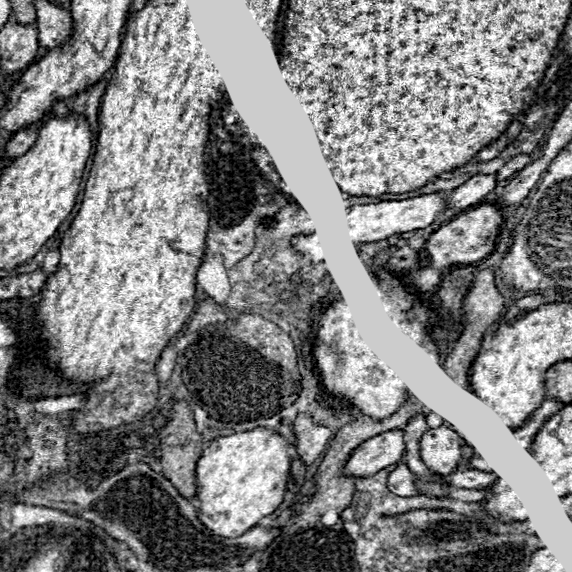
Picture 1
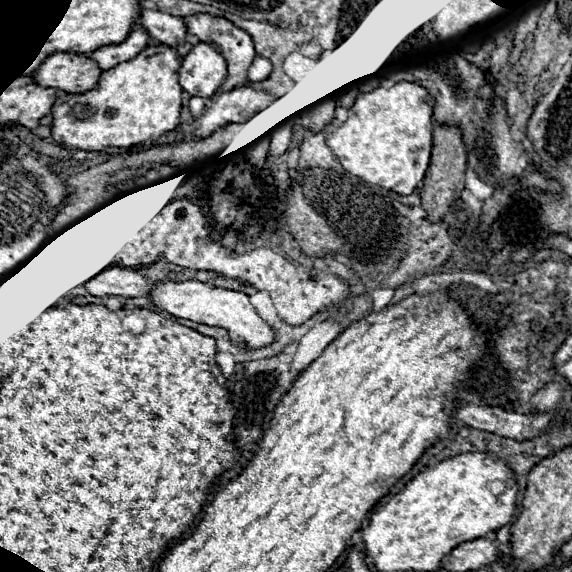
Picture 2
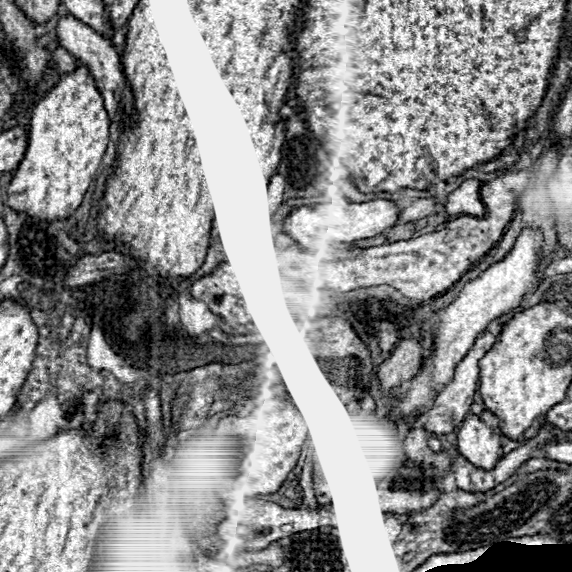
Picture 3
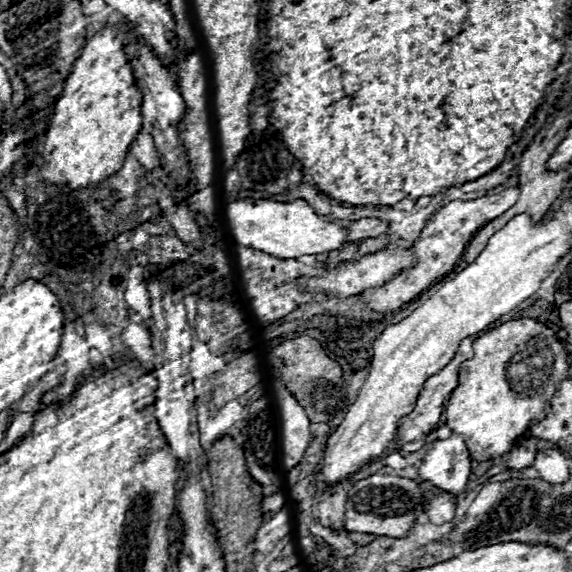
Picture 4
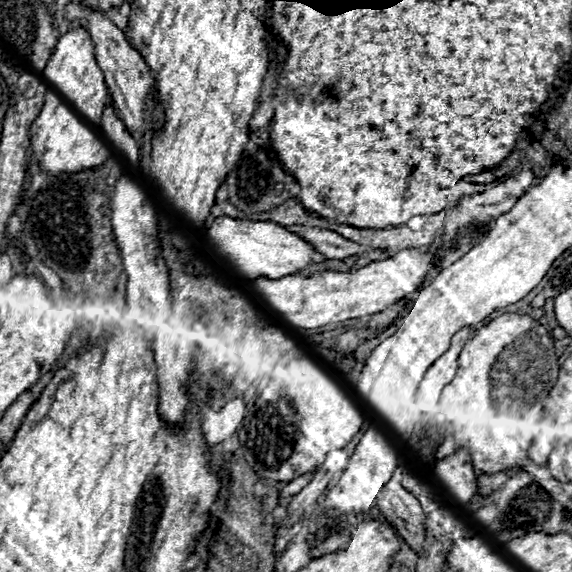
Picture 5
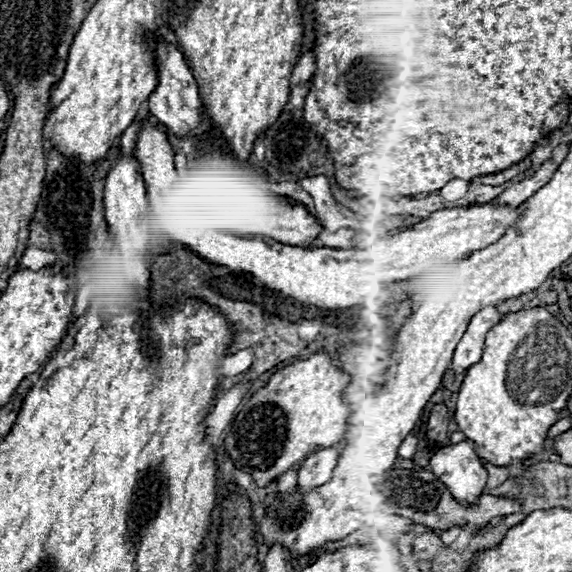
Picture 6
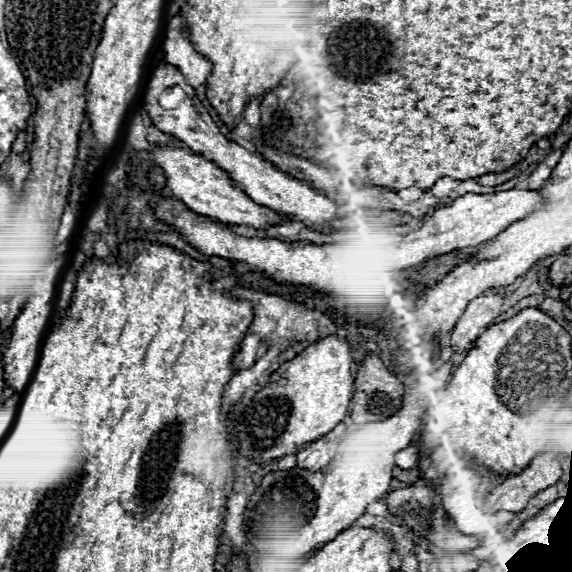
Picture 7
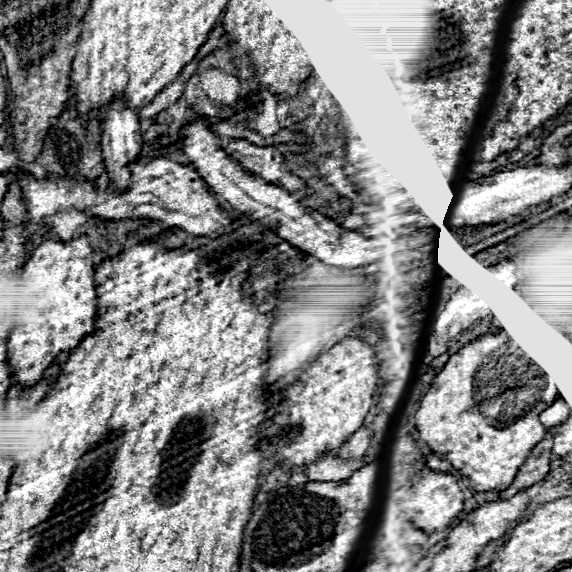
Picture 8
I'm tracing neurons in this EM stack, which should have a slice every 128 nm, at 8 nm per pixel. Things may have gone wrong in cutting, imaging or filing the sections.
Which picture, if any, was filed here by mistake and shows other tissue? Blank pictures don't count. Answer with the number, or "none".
none

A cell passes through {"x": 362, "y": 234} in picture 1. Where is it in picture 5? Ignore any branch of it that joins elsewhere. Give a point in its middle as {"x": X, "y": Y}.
{"x": 243, "y": 251}

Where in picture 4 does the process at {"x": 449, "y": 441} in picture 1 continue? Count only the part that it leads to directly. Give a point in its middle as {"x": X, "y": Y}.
{"x": 447, "y": 465}

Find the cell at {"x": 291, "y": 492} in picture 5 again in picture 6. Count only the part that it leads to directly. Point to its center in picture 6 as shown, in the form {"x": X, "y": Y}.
{"x": 287, "y": 484}

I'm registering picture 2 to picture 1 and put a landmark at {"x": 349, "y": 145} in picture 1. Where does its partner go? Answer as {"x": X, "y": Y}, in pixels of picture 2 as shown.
{"x": 193, "y": 383}

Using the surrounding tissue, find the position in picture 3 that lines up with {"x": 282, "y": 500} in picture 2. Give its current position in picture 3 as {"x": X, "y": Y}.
{"x": 177, "y": 105}

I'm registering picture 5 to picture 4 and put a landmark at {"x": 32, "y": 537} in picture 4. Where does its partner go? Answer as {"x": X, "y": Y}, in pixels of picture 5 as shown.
{"x": 31, "y": 549}

